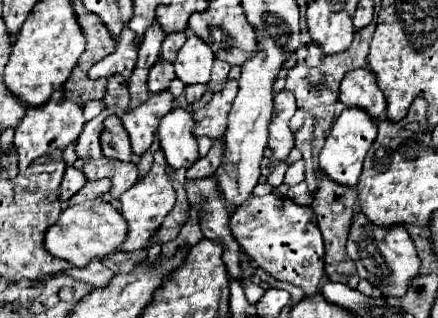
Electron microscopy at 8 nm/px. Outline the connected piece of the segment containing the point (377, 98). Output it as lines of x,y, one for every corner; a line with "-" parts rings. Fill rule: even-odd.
359,67
353,71
347,71
347,75
341,81
341,93
339,99
345,107
363,107
367,113
371,113
373,119
377,119
385,111
385,95
381,93
377,85
377,77
367,67

